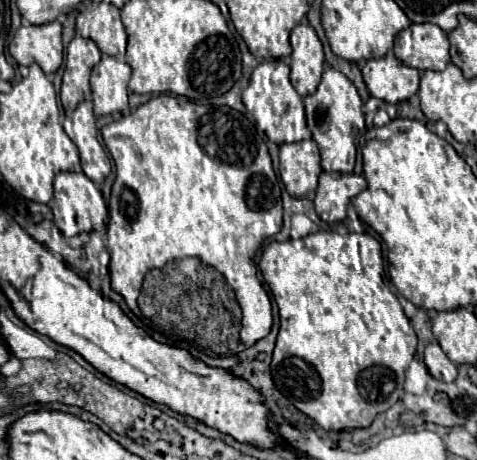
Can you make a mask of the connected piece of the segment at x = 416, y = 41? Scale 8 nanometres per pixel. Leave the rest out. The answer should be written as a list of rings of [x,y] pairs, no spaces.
[[[415,23],[407,31],[401,31],[395,37],[393,52],[405,65],[419,71],[443,71],[451,61],[447,33],[433,23]]]

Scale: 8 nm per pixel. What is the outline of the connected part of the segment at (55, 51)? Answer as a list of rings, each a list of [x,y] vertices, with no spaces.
[[[49,21],[45,25],[25,23],[15,33],[9,43],[9,53],[19,65],[37,63],[49,75],[63,63],[63,43],[61,43],[61,23]]]

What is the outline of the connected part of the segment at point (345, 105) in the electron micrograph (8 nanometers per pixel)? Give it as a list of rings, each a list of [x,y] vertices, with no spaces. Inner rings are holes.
[[[325,67],[323,79],[313,95],[305,97],[305,113],[307,113],[307,127],[313,133],[313,139],[321,151],[321,165],[325,171],[339,171],[351,173],[355,167],[355,123],[365,123],[363,119],[363,101],[355,89],[355,85],[337,69]]]

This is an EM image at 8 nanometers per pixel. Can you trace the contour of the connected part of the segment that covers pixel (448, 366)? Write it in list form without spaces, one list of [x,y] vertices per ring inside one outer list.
[[[437,341],[427,345],[427,349],[425,349],[425,365],[427,365],[429,373],[439,381],[451,383],[457,377],[457,365],[453,361],[449,361],[449,357],[443,353],[443,349],[439,347]]]

